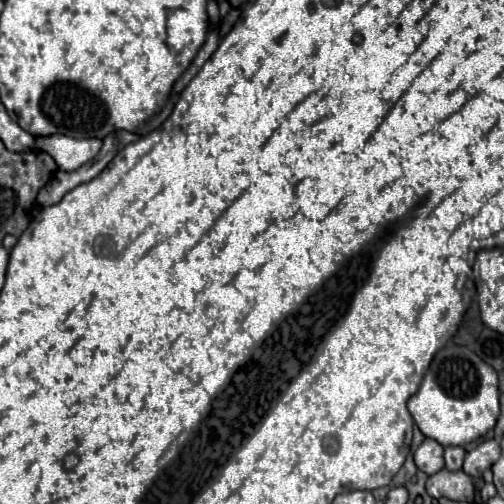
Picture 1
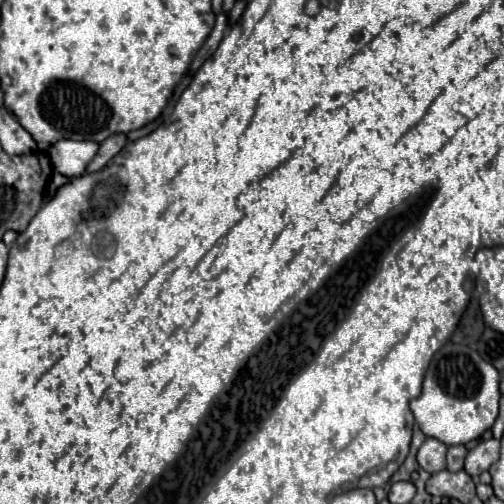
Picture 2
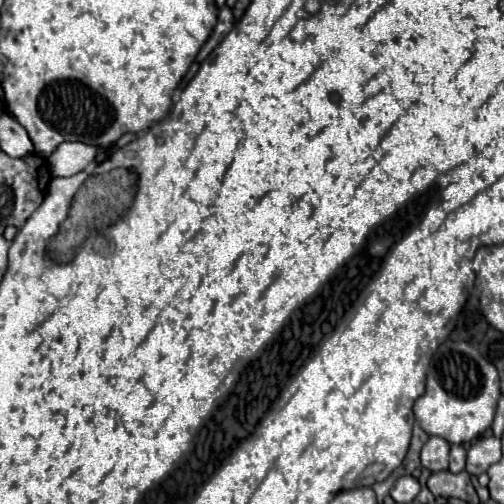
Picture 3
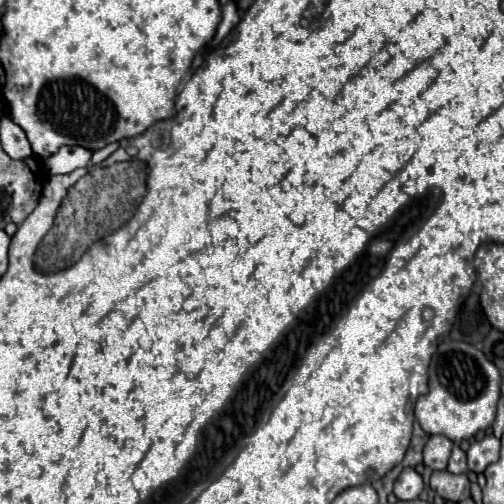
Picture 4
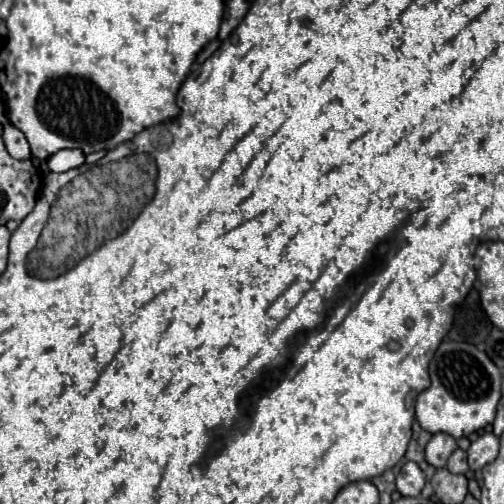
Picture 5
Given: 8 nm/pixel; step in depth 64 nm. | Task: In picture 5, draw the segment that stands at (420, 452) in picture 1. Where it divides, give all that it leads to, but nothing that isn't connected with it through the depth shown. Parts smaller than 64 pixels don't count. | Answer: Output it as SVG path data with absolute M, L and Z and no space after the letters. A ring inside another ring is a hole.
M434 434L432 440L426 446L426 460L436 466L436 468L444 468L450 454L456 450L456 440L448 434Z

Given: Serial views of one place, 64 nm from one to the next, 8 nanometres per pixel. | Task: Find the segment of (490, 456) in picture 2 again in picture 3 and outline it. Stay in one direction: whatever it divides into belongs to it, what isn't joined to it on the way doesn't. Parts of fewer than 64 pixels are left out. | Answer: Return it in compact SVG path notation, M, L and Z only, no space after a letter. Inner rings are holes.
M490 436L490 438L482 438L478 442L472 444L472 448L468 450L468 462L466 462L466 470L474 476L486 472L492 464L496 464L500 460L500 440Z

